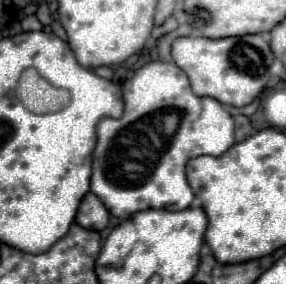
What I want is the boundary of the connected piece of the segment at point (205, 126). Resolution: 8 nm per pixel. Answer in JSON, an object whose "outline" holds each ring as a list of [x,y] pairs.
{"outline":[[[148,62],[134,72],[130,80],[122,84],[124,92],[124,116],[104,118],[96,126],[98,144],[94,150],[92,182],[90,190],[106,204],[108,212],[116,218],[130,218],[134,212],[148,208],[182,210],[194,200],[190,186],[186,186],[186,162],[190,158],[210,154],[220,156],[234,144],[234,120],[224,106],[206,96],[196,96],[190,90],[188,76],[172,62]]]}

